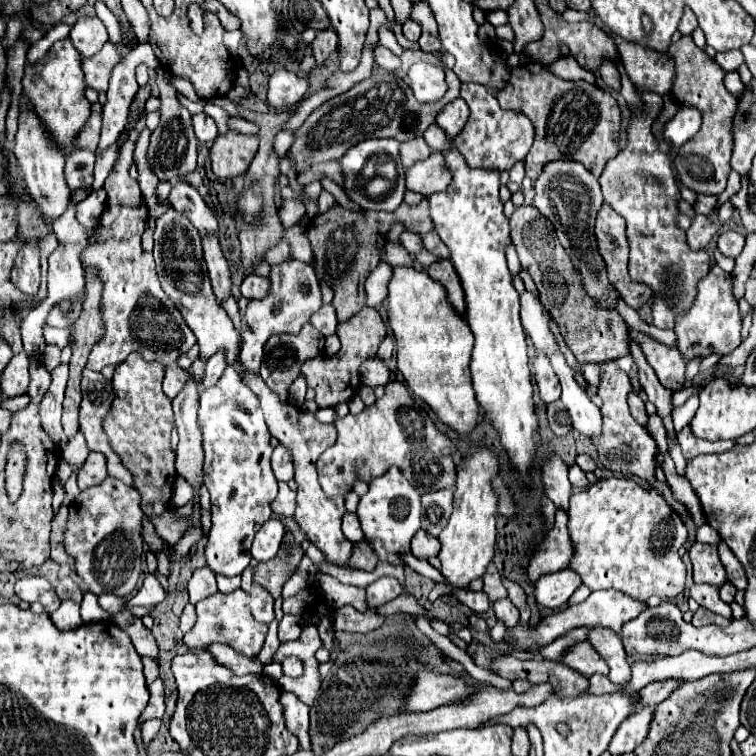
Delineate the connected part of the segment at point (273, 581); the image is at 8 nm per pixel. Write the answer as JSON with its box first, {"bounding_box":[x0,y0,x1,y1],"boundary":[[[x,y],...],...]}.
{"bounding_box":[253,533,303,597],"boundary":[[[285,533],[285,545],[281,545],[279,557],[275,557],[275,561],[267,561],[267,563],[259,563],[259,567],[253,573],[253,581],[263,585],[273,597],[281,595],[281,589],[285,585],[285,581],[293,575],[297,563],[303,557],[303,551],[293,543],[293,535]]]}

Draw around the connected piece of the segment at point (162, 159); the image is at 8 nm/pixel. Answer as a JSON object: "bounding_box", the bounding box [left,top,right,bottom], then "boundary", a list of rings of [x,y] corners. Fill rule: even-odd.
{"bounding_box":[147,67,197,181],"boundary":[[[157,67],[157,83],[159,83],[159,99],[161,99],[161,121],[159,127],[151,133],[151,143],[147,149],[147,161],[153,169],[153,173],[159,177],[159,181],[177,181],[185,177],[187,173],[195,171],[197,167],[197,139],[191,125],[191,113],[177,101],[175,89],[171,83],[167,83],[163,69]]]}

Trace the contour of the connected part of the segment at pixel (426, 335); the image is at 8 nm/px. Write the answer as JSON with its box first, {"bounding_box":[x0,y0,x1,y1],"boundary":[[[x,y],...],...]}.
{"bounding_box":[387,267,479,435],"boundary":[[[395,267],[393,271],[387,301],[389,323],[397,345],[397,367],[415,397],[423,399],[439,421],[459,435],[467,435],[475,429],[479,417],[479,403],[469,373],[473,333],[449,305],[443,285],[433,281],[429,273],[411,267]]]}

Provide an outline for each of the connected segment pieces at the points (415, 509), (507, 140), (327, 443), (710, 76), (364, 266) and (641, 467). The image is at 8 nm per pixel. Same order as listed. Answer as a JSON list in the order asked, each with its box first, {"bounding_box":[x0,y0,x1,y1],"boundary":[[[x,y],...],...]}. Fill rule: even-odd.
[{"bounding_box":[357,467,421,565],"boundary":[[[391,467],[385,475],[381,475],[369,483],[369,491],[359,501],[357,517],[361,521],[361,529],[363,529],[369,545],[375,549],[379,559],[395,563],[395,565],[403,565],[399,555],[409,553],[411,537],[419,531],[421,495],[403,477],[403,473],[397,467]]]},{"bounding_box":[453,83,533,171],"boundary":[[[461,83],[461,97],[469,105],[469,119],[463,131],[453,139],[455,147],[461,151],[469,167],[509,171],[517,161],[521,161],[533,145],[533,125],[517,111],[505,111],[499,107],[495,95],[479,83]]]},{"bounding_box":[245,373,353,567],"boundary":[[[249,373],[249,375],[245,375],[245,381],[251,387],[251,391],[255,391],[255,395],[261,399],[261,407],[265,413],[265,423],[269,427],[269,433],[273,437],[277,437],[281,445],[287,445],[287,449],[291,449],[291,453],[293,453],[295,483],[297,483],[297,509],[295,509],[293,519],[307,533],[309,541],[315,543],[315,547],[327,557],[327,561],[331,561],[337,567],[351,567],[349,557],[353,553],[353,543],[341,531],[341,517],[347,513],[345,497],[327,499],[319,485],[319,479],[317,479],[319,455],[337,441],[335,425],[323,425],[315,419],[315,415],[305,413],[297,405],[281,403],[275,397],[275,393],[271,393],[271,389],[267,389],[267,385],[263,383],[263,379],[259,375]]]},{"bounding_box":[669,35,737,195],"boundary":[[[685,35],[677,43],[671,43],[669,53],[675,57],[675,69],[677,69],[677,77],[671,91],[673,97],[681,105],[699,107],[703,113],[703,125],[699,133],[691,141],[687,141],[681,149],[677,149],[677,155],[675,155],[677,175],[681,183],[695,193],[721,195],[727,183],[727,175],[731,171],[731,165],[729,165],[731,147],[733,147],[731,121],[737,109],[737,97],[733,97],[723,85],[725,71],[703,49],[699,49],[693,43],[691,35]]]},{"bounding_box":[309,197,433,321],"boundary":[[[423,197],[423,201],[415,207],[409,207],[407,203],[401,203],[395,211],[355,211],[345,209],[341,205],[333,205],[327,213],[321,213],[311,219],[309,223],[309,241],[313,249],[313,257],[317,259],[317,277],[327,281],[335,289],[333,305],[339,313],[339,321],[351,319],[363,305],[365,305],[365,289],[363,283],[369,277],[369,273],[377,267],[381,261],[381,249],[383,239],[387,237],[391,225],[395,221],[401,221],[407,229],[413,229],[417,235],[425,235],[433,229],[433,221],[429,217],[429,199]]]},{"bounding_box":[591,361,659,485],"boundary":[[[613,361],[599,365],[597,395],[603,399],[603,405],[601,405],[603,425],[601,425],[601,435],[591,437],[591,443],[597,447],[601,467],[605,467],[613,473],[621,473],[621,475],[637,475],[637,477],[645,479],[649,485],[655,485],[657,483],[655,455],[659,449],[657,449],[657,443],[651,437],[651,433],[647,431],[647,427],[639,425],[631,417],[629,407],[627,407],[629,391],[631,391],[631,383],[629,383],[629,377],[625,371],[621,371]],[[611,455],[615,455],[615,457],[611,457]]]}]

